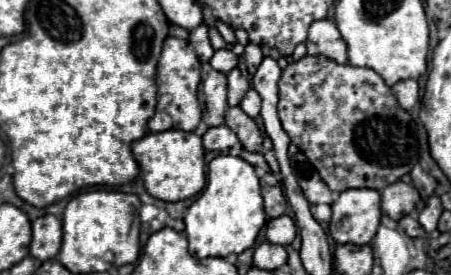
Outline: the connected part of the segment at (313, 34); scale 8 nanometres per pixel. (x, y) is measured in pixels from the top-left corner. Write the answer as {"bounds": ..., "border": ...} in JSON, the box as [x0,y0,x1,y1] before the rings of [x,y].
{"bounds":[305,18,347,64],"border":[[[331,18],[313,22],[305,44],[307,44],[307,54],[311,54],[311,56],[325,54],[327,58],[331,58],[339,64],[347,64],[347,44],[341,38],[341,34]]]}

